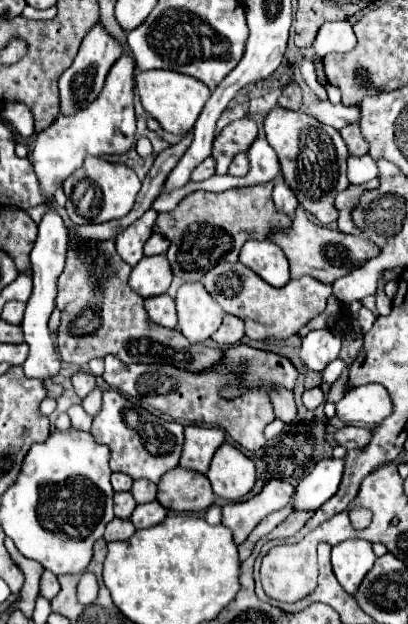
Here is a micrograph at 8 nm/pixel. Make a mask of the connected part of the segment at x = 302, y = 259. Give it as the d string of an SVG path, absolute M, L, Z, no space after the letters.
M301 206L293 214L293 224L285 230L273 230L267 236L267 240L279 244L281 250L285 250L285 256L289 258L289 264L291 264L291 278L301 278L309 274L325 284L333 284L337 278L349 274L353 268L359 268L359 262L363 258L373 258L379 254L379 246L361 236L343 234L339 230L313 224L305 216L305 210Z

